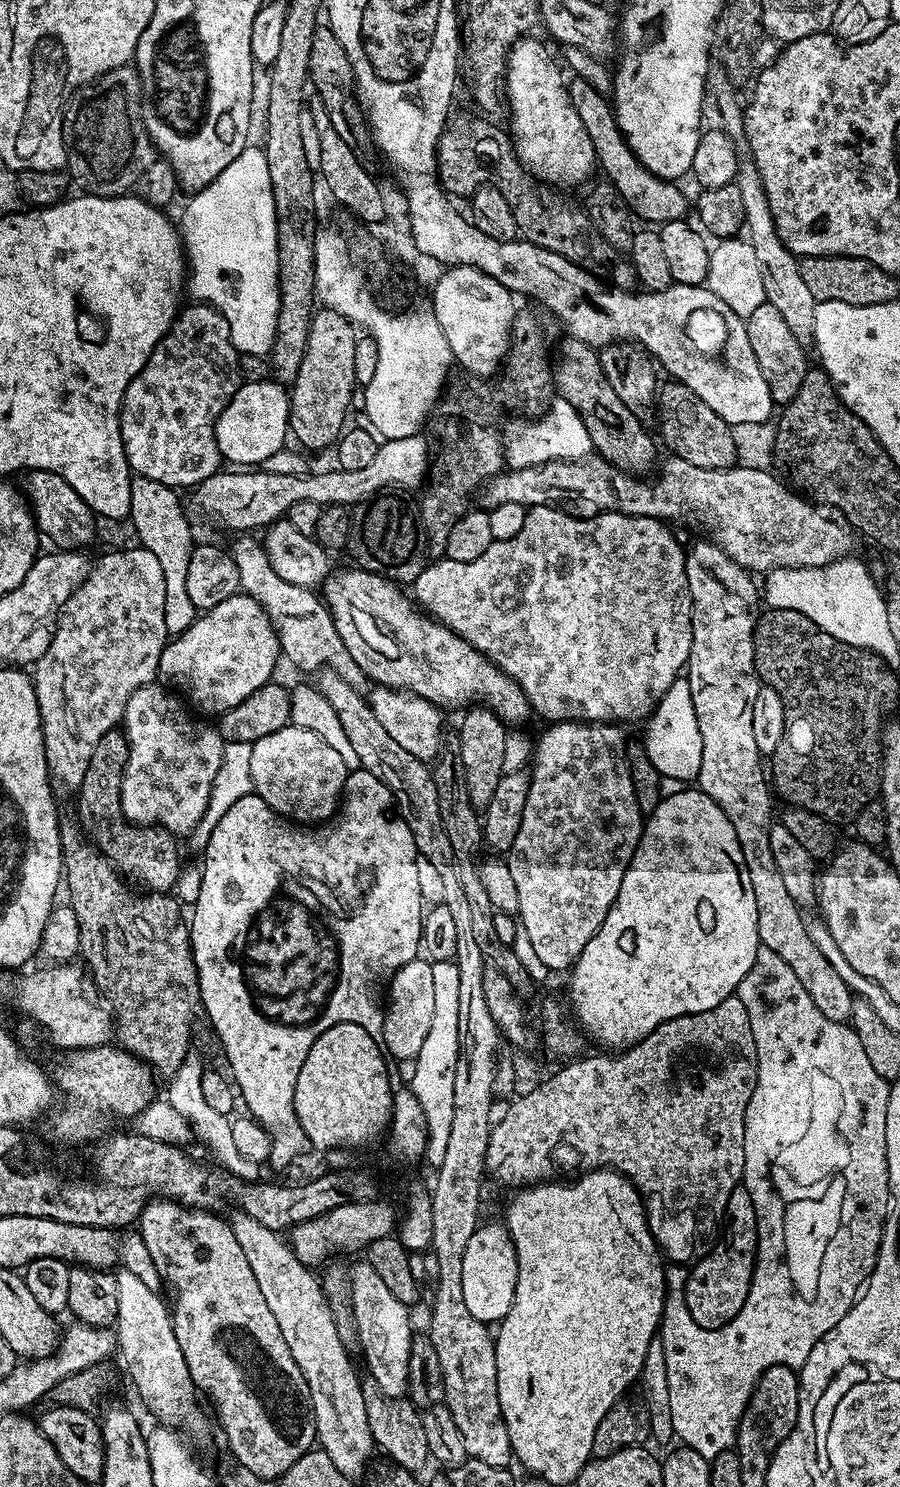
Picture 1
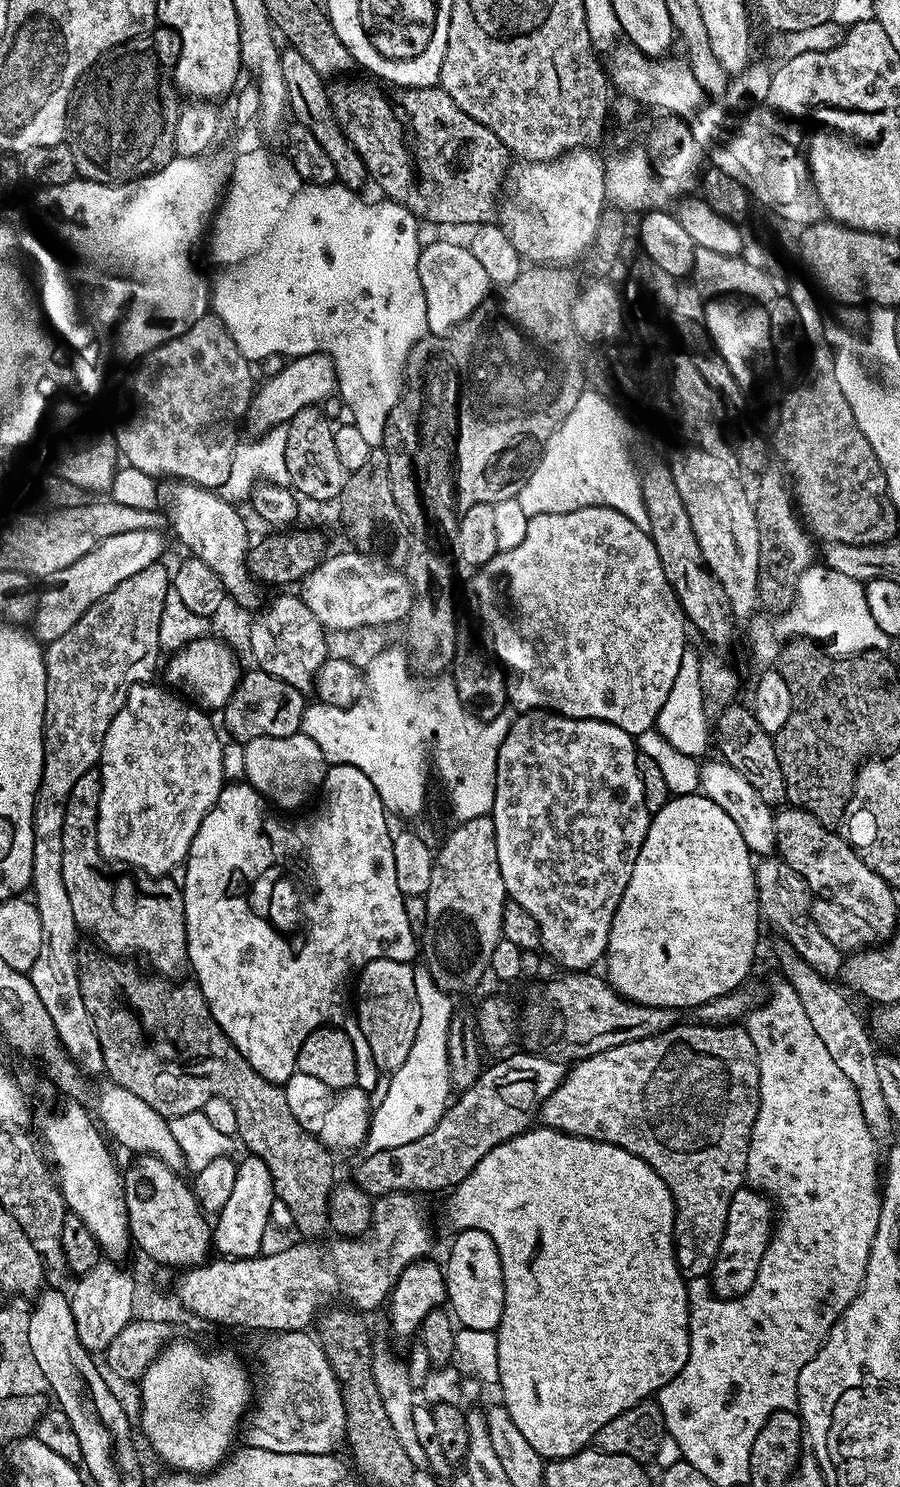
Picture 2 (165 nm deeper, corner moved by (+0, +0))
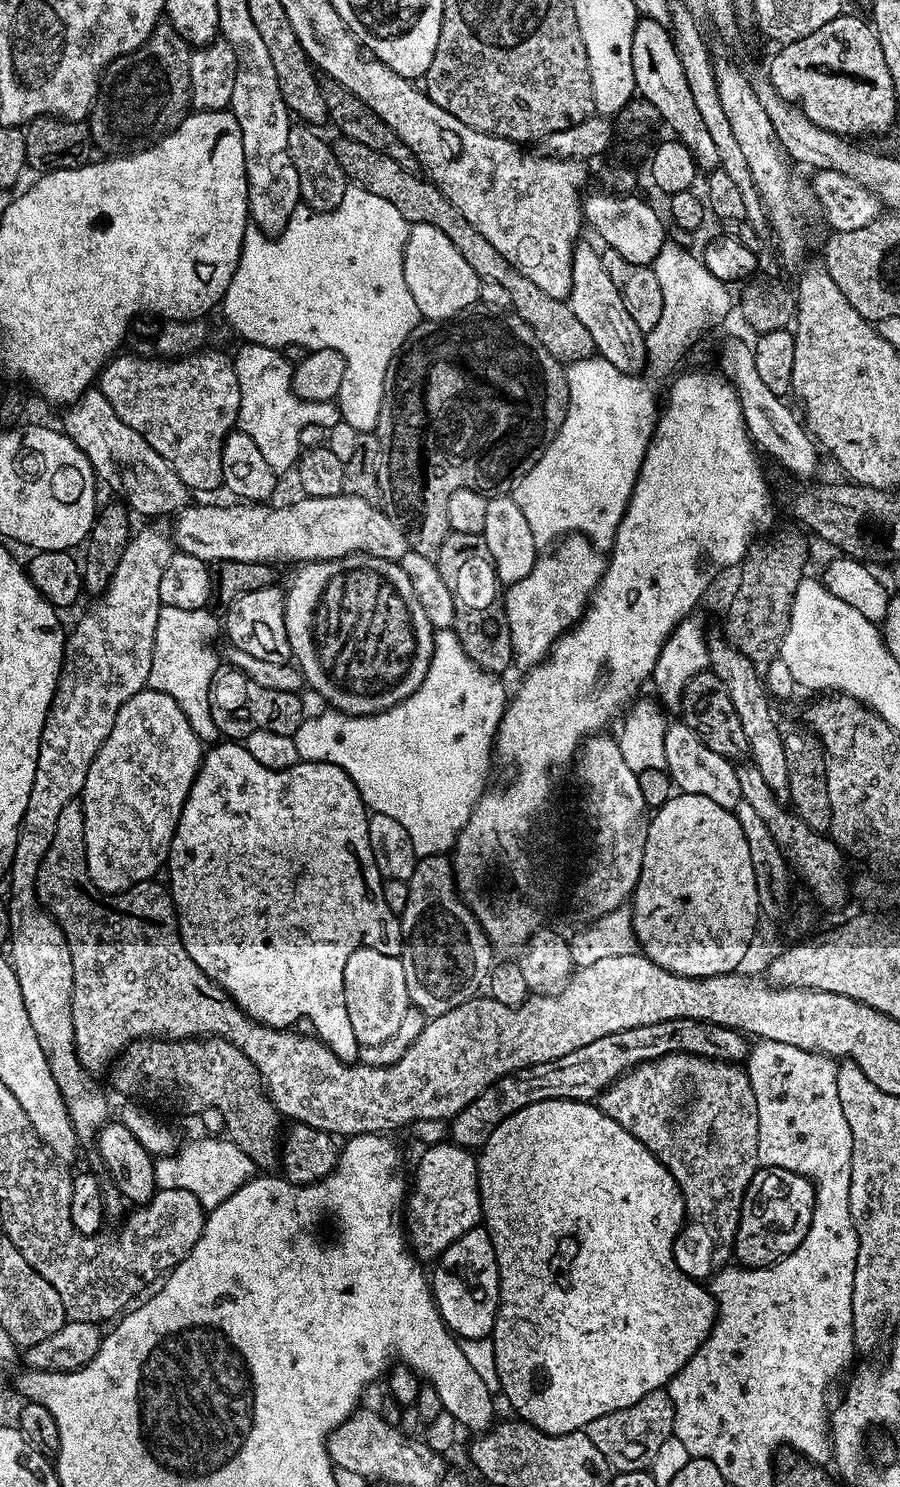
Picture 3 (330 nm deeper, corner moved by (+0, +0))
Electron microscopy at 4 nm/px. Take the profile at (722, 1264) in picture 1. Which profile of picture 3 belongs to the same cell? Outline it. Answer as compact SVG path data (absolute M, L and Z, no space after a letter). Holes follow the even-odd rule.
M761 1167L744 1191L736 1231L734 1256L748 1270L771 1268L791 1254L806 1238L816 1205L816 1188L807 1176L790 1170Z

